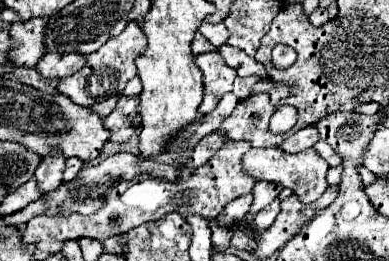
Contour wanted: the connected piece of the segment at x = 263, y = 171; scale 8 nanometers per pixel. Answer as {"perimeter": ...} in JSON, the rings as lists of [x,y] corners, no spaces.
{"perimeter":[[[279,147],[251,149],[243,155],[241,165],[247,171],[247,175],[253,177],[253,179],[275,181],[275,183],[281,183],[283,187],[289,187],[303,203],[317,201],[325,193],[325,189],[329,187],[327,181],[325,181],[329,165],[325,163],[325,159],[315,149],[305,149],[301,153],[295,153],[295,155],[285,155]]]}

